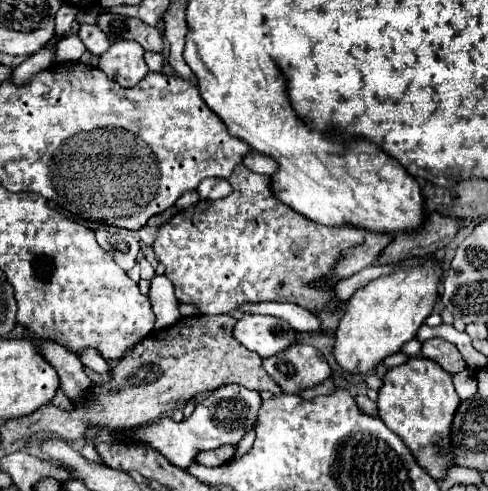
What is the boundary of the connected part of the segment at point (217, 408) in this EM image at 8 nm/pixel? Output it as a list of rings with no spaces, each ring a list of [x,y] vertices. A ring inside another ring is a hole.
[[[224,384],[218,390],[214,390],[208,398],[196,404],[196,410],[190,418],[182,422],[174,422],[172,418],[162,418],[154,424],[140,426],[128,432],[132,440],[140,440],[160,454],[168,458],[170,464],[178,468],[188,468],[196,454],[202,450],[216,450],[224,444],[236,444],[242,440],[242,436],[256,426],[258,422],[258,410],[260,410],[260,394],[256,390],[248,390],[240,384]]]

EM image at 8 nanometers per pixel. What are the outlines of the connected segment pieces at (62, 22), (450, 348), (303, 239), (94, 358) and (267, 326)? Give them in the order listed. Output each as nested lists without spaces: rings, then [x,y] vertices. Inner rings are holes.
[[[64,2],[64,4],[60,6],[60,10],[56,12],[56,34],[54,34],[54,40],[56,40],[56,42],[58,42],[62,36],[66,36],[66,32],[70,30],[76,14],[78,14],[78,8],[76,8],[76,6],[72,6],[72,4],[68,4],[68,2]]]
[[[430,338],[422,344],[422,356],[430,358],[434,362],[438,362],[448,374],[458,374],[466,368],[466,362],[462,358],[462,354],[458,352],[458,348],[442,338]]]
[[[238,164],[232,172],[232,176],[228,178],[228,182],[232,184],[232,194],[226,196],[226,198],[220,198],[220,200],[200,200],[198,204],[194,204],[192,208],[188,210],[180,210],[178,214],[174,214],[168,222],[164,222],[158,230],[158,236],[154,240],[154,254],[156,254],[156,260],[162,262],[166,266],[166,272],[164,276],[174,284],[176,288],[176,298],[178,302],[182,304],[194,304],[198,306],[198,310],[202,314],[230,314],[232,310],[238,310],[242,304],[246,302],[266,302],[266,300],[274,300],[274,302],[294,302],[306,310],[322,310],[326,306],[338,306],[342,308],[344,304],[338,302],[336,298],[336,292],[334,292],[334,286],[330,288],[316,288],[314,282],[322,282],[322,280],[330,280],[334,276],[334,266],[340,258],[340,254],[348,248],[354,248],[354,246],[360,246],[360,242],[364,240],[364,232],[358,230],[358,228],[352,228],[352,226],[320,226],[304,216],[300,216],[298,212],[294,212],[292,208],[288,208],[286,204],[282,204],[280,200],[274,198],[272,190],[270,190],[270,176],[266,174],[256,174],[252,170],[248,170],[246,166]]]
[[[88,348],[88,350],[84,350],[82,352],[82,362],[84,362],[84,366],[88,366],[88,368],[92,368],[94,372],[102,372],[102,374],[112,374],[110,372],[110,368],[108,368],[108,364],[106,364],[106,360],[96,352],[96,350],[92,350],[92,348]]]
[[[246,314],[236,322],[234,338],[260,358],[268,358],[288,350],[296,342],[296,330],[276,316]]]

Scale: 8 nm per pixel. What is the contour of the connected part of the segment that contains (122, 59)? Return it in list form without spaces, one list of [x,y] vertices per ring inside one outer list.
[[[116,42],[102,56],[98,68],[118,82],[120,86],[136,86],[146,74],[148,66],[144,62],[144,48],[136,42]]]

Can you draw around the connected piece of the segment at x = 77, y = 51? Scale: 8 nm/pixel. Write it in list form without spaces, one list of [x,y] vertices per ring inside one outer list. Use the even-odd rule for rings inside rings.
[[[76,36],[62,38],[58,42],[56,62],[72,62],[72,60],[78,60],[84,52],[86,52],[86,46],[80,42],[80,38],[76,38]]]

